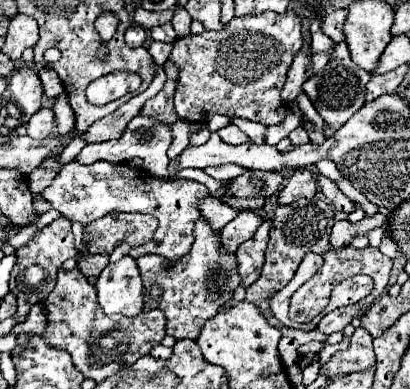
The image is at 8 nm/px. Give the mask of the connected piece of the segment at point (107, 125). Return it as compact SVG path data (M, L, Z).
M157 71L155 79L153 79L153 83L149 85L147 91L131 97L131 99L129 99L125 105L121 105L117 111L113 111L111 115L99 119L97 123L93 123L93 125L89 127L89 131L87 131L87 135L85 135L85 141L87 141L87 143L101 143L101 141L111 141L111 139L121 137L123 131L125 131L125 127L127 127L127 123L129 123L133 117L139 115L139 111L141 111L141 107L145 105L145 101L147 101L149 97L153 97L153 95L165 85L165 81L167 81L165 71Z

